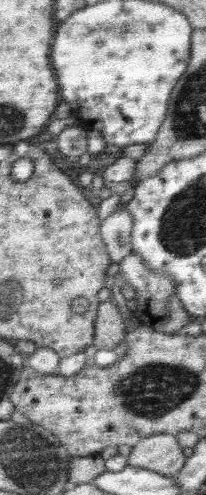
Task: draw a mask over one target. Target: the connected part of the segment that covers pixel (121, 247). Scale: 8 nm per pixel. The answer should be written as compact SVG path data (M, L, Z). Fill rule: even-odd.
M119 203L117 210L102 222L102 239L110 251L111 260L117 263L133 252L134 216L127 212L125 206Z

